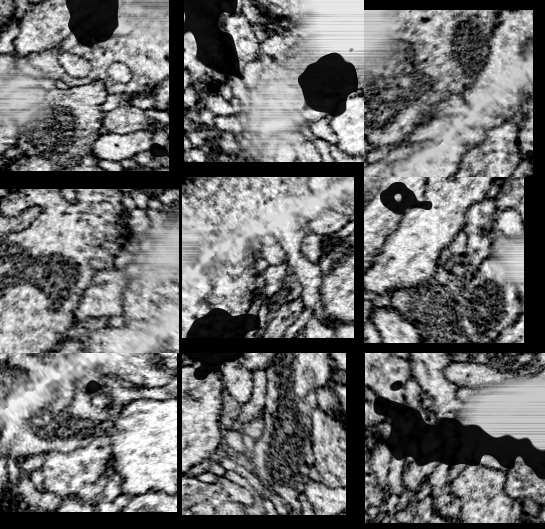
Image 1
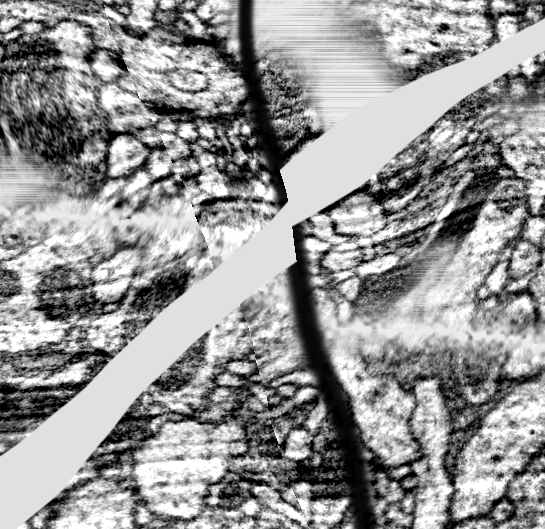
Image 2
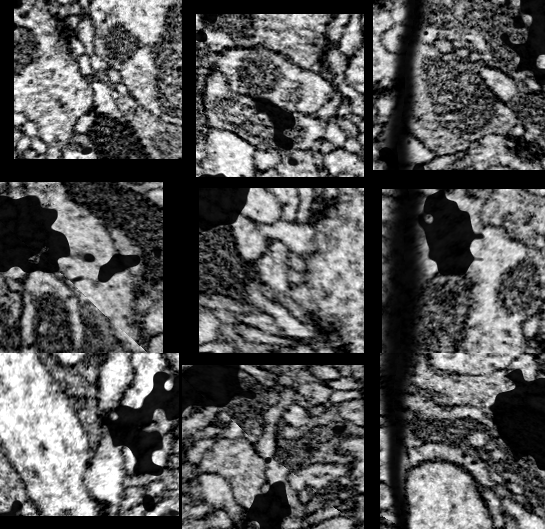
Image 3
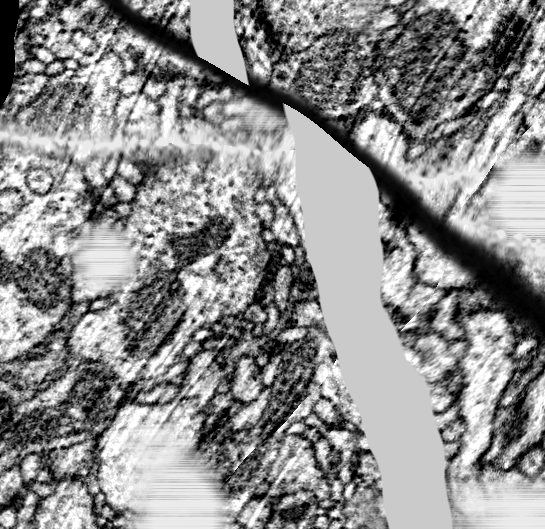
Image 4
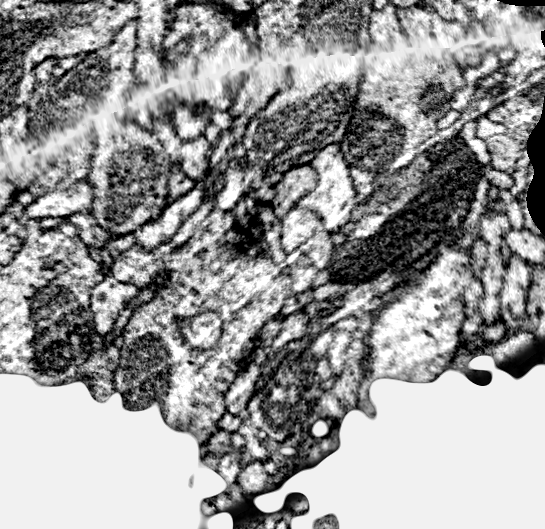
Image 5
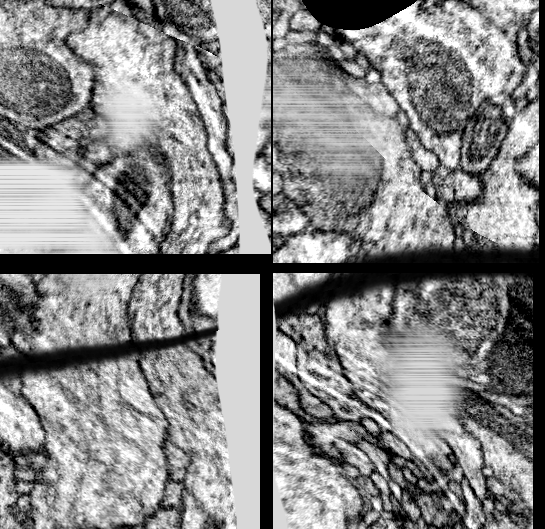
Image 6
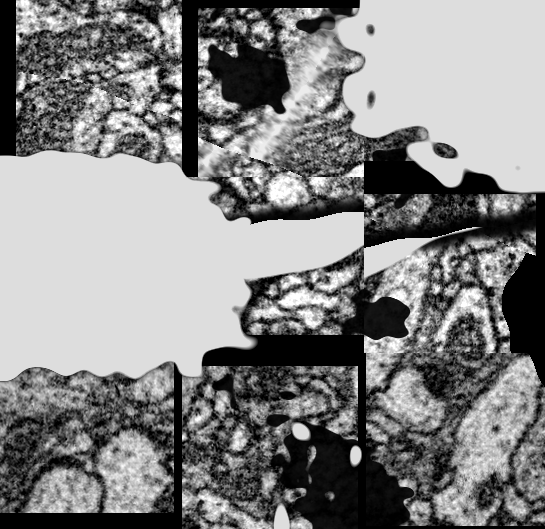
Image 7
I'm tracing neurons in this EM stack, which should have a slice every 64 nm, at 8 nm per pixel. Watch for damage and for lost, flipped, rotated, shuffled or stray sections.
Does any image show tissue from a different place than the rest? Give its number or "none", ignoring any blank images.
6

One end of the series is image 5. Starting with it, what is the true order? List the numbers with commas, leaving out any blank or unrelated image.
5, 7, 3, 2, 4, 1

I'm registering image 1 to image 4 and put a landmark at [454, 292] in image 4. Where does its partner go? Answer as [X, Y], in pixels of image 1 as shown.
[378, 302]

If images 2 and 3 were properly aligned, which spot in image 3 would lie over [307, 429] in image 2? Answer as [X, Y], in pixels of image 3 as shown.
[293, 400]

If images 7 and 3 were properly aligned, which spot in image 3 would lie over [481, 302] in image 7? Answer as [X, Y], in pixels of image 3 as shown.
[34, 289]

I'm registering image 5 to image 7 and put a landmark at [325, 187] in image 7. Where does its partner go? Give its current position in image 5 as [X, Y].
[343, 210]

